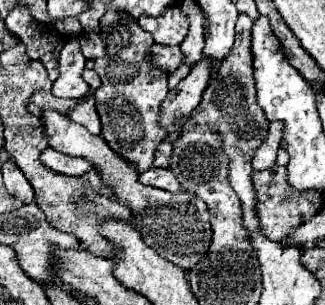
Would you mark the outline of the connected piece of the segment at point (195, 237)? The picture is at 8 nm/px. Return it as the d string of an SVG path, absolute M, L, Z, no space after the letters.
M44 111L42 121L54 149L72 157L84 157L96 165L106 185L110 185L116 191L116 197L132 209L136 231L142 235L146 245L150 245L160 257L188 271L206 255L212 243L212 227L208 207L200 197L190 193L168 193L164 189L142 185L138 181L140 173L136 171L136 167L132 167L132 163L124 163L124 159L120 159L120 155L116 155L102 137L90 135L84 127L76 125L74 121L56 111Z

